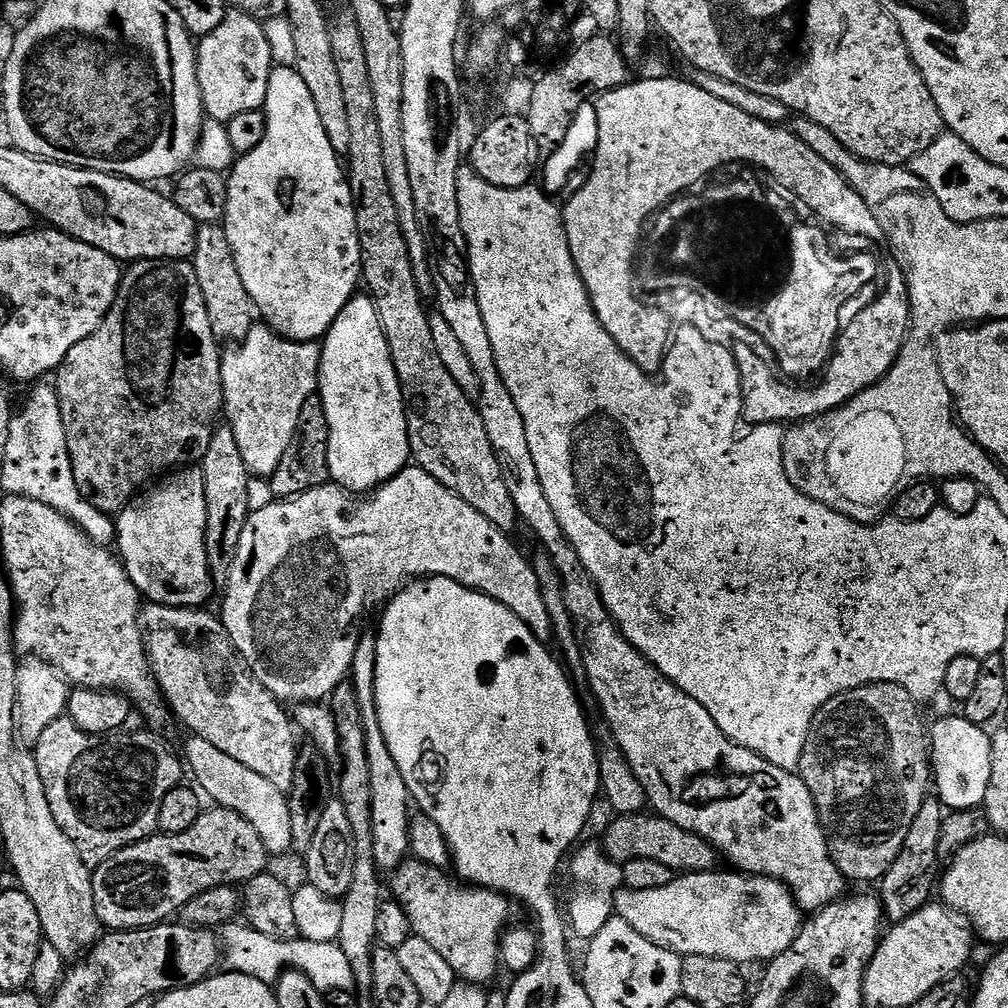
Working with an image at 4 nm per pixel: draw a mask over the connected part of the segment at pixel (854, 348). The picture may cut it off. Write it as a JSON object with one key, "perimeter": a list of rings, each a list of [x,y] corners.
{"perimeter":[[[888,262],[884,268],[884,289],[881,290],[880,297],[870,301],[868,305],[866,304],[848,303],[846,306],[838,358],[834,362],[834,366],[830,366],[826,370],[825,376],[817,378],[811,370],[795,372],[786,362],[780,362],[780,365],[772,372],[771,366],[760,364],[759,358],[752,356],[750,349],[744,348],[741,352],[737,351],[735,353],[736,365],[742,370],[740,385],[744,391],[743,419],[747,423],[764,424],[760,426],[776,426],[772,424],[780,424],[783,420],[788,420],[787,422],[813,420],[815,416],[826,416],[828,413],[836,411],[843,404],[853,400],[855,396],[862,394],[883,379],[888,371],[896,365],[896,359],[899,358],[904,341],[908,338],[912,318],[912,307],[908,301],[908,283],[895,262]]]}

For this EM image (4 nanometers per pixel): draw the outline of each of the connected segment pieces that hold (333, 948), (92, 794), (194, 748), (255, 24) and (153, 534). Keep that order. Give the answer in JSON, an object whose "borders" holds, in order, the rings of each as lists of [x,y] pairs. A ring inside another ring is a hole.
{"borders":[[[[240,922],[226,924],[222,929],[222,964],[227,971],[253,976],[271,985],[291,970],[310,978],[319,992],[325,994],[352,992],[356,988],[354,970],[350,970],[350,962],[346,954],[342,954],[339,943],[312,942],[301,938],[279,940],[258,934],[256,928]]],[[[61,718],[46,726],[34,746],[54,822],[74,842],[84,865],[93,870],[116,852],[157,831],[162,798],[171,788],[181,787],[184,772],[186,776],[181,757],[176,757],[154,733],[128,731],[95,736],[78,730],[72,720]]],[[[192,736],[189,741],[184,748],[183,755],[186,757],[186,764],[191,775],[192,772],[196,775],[197,782],[195,781],[195,783],[198,785],[199,791],[207,799],[209,796],[213,805],[229,808],[242,814],[242,818],[246,818],[246,822],[250,822],[250,826],[254,826],[254,830],[258,830],[258,838],[262,838],[266,850],[273,857],[280,856],[283,852],[291,853],[293,846],[287,795],[280,792],[278,786],[266,782],[266,778],[262,778],[262,774],[254,774],[254,770],[242,766],[242,762],[234,762],[234,758],[230,758],[230,754],[222,754],[222,750],[210,746],[210,742],[206,742],[206,738]]],[[[229,11],[222,26],[203,37],[196,50],[196,69],[205,113],[213,120],[227,122],[238,114],[261,111],[273,67],[272,50],[263,23],[244,12]]],[[[196,466],[173,471],[167,478],[161,479],[155,486],[137,495],[128,507],[119,513],[116,520],[118,555],[124,569],[128,572],[128,577],[140,591],[141,597],[154,604],[165,604],[175,608],[200,608],[207,605],[204,603],[207,602],[208,595],[214,591],[208,571],[205,534],[206,486],[204,485],[204,473]]]]}

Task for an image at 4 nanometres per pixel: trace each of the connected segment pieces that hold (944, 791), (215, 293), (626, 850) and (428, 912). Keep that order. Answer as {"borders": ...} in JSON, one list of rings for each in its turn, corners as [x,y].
{"borders":[[[[960,714],[938,721],[933,728],[931,725],[930,772],[934,777],[935,795],[945,809],[961,812],[981,807],[990,786],[991,766],[992,737],[981,725],[965,720]]],[[[206,224],[196,235],[196,255],[194,257],[198,282],[206,298],[206,314],[214,326],[214,334],[221,342],[243,342],[248,339],[252,328],[257,327],[256,304],[246,294],[242,274],[238,274],[238,262],[234,262],[234,250],[230,238],[226,238],[220,224]]],[[[655,814],[639,816],[616,816],[609,826],[608,833],[602,839],[603,851],[608,857],[623,866],[627,860],[650,858],[650,862],[662,862],[673,874],[689,872],[710,872],[717,867],[718,853],[708,840],[698,834],[690,834],[690,830],[682,830],[682,826],[674,826],[666,818]]],[[[408,858],[391,873],[391,895],[406,910],[414,935],[445,956],[450,970],[463,983],[488,986],[502,968],[500,937],[513,923],[513,901],[502,892],[469,886],[448,874],[433,864]]]]}

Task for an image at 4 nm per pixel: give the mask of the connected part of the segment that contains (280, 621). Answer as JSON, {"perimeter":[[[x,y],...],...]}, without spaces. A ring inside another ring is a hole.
{"perimeter":[[[419,466],[403,468],[393,480],[381,484],[375,492],[365,495],[363,498],[347,492],[339,484],[329,482],[320,488],[304,492],[301,496],[293,496],[283,502],[272,503],[276,504],[268,504],[265,508],[258,509],[257,512],[255,509],[249,515],[246,530],[242,530],[242,542],[238,542],[238,554],[234,558],[234,566],[230,570],[227,585],[223,589],[225,592],[222,619],[224,628],[228,631],[228,636],[231,638],[233,646],[236,647],[239,659],[246,665],[247,671],[251,672],[252,677],[261,686],[270,690],[274,699],[285,705],[295,706],[309,702],[327,701],[335,688],[349,679],[355,651],[358,650],[362,629],[365,627],[365,625],[363,626],[363,614],[352,612],[352,584],[356,588],[364,588],[366,599],[387,602],[401,588],[417,578],[445,576],[458,582],[463,588],[472,588],[476,592],[494,598],[502,606],[506,606],[514,614],[518,614],[518,618],[522,618],[522,622],[526,622],[526,626],[530,626],[530,630],[537,638],[545,642],[551,641],[552,612],[548,609],[547,602],[544,601],[544,588],[540,585],[540,576],[532,569],[531,562],[516,549],[515,542],[508,537],[509,533],[505,529],[499,528],[497,524],[490,522],[482,514],[478,514],[478,510],[474,510],[474,506],[470,506],[470,502],[458,498],[458,494],[454,490],[442,486],[442,482],[438,482],[438,478],[426,474],[426,470],[422,470]]]}

